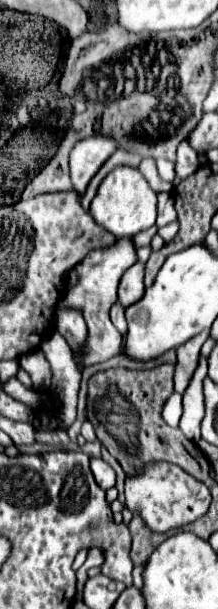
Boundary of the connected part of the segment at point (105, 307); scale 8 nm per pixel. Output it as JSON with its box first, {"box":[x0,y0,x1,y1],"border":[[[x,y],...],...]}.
{"box":[59,237,137,365],"border":[[[121,237],[115,239],[111,247],[101,247],[89,253],[85,261],[74,267],[77,271],[77,283],[65,293],[65,301],[59,301],[59,309],[63,307],[75,307],[83,311],[83,317],[87,321],[87,341],[81,349],[81,365],[95,365],[101,361],[111,359],[121,351],[121,333],[111,325],[111,305],[117,301],[117,285],[125,269],[129,269],[133,263],[137,263],[137,249],[133,239]]]}

